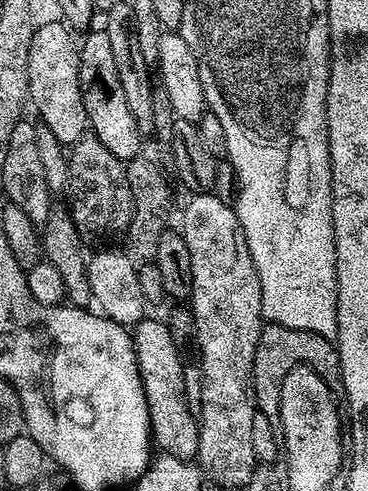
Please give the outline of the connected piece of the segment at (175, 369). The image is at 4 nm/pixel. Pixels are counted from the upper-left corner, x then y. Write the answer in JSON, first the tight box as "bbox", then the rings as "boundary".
{"bbox":[131,317,200,459],"boundary":[[[145,317],[131,332],[134,353],[138,361],[138,373],[142,377],[142,389],[150,413],[152,442],[163,454],[179,459],[196,459],[200,424],[197,416],[190,411],[186,401],[186,388],[183,381],[185,360],[180,359],[181,348],[176,346],[171,326],[160,319]]]}

